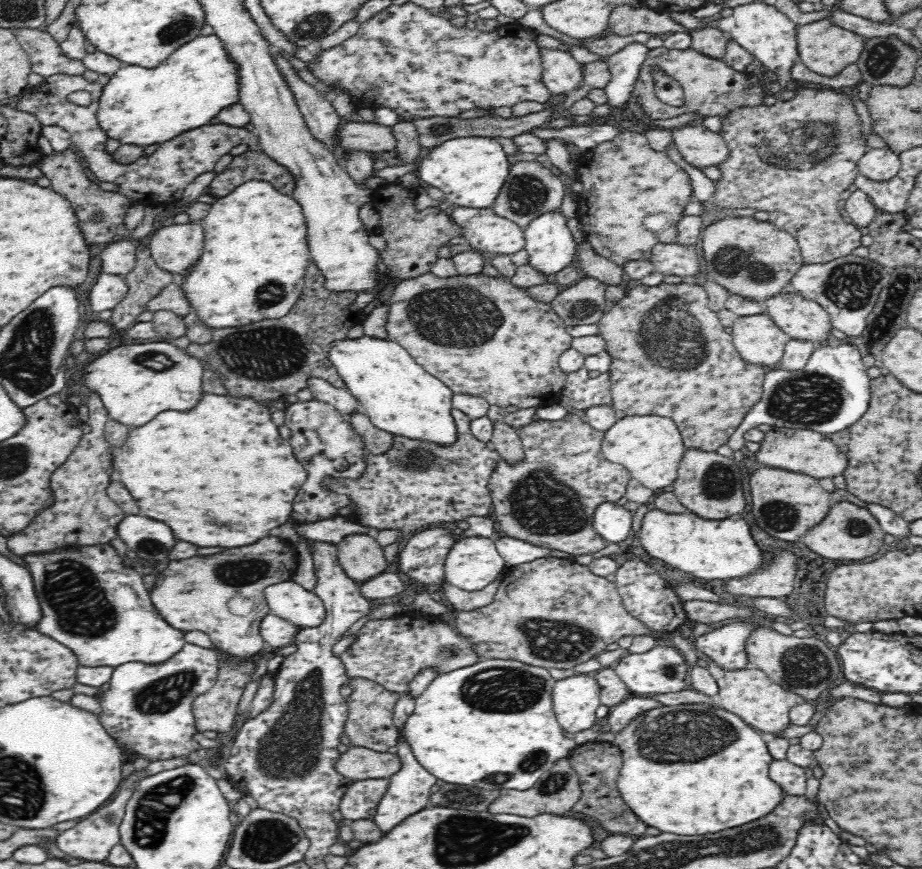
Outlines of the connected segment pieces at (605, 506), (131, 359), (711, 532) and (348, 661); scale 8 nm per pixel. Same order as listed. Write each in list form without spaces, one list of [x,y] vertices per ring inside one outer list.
[[[615,501],[602,502],[594,510],[593,528],[608,543],[626,540],[632,531],[633,513]]]
[[[172,341],[120,345],[93,360],[83,370],[82,384],[90,393],[96,393],[100,397],[109,419],[116,420],[128,428],[140,427],[164,410],[190,410],[202,398],[202,364],[182,352]]]
[[[653,509],[644,514],[639,537],[647,555],[694,577],[726,580],[760,573],[756,568],[762,564],[763,552],[750,536],[748,524],[740,518],[707,520],[690,512],[672,514]]]
[[[416,610],[405,611],[389,619],[370,619],[356,633],[354,644],[339,658],[349,679],[368,679],[398,694],[406,693],[409,682],[426,667],[441,675],[481,661],[471,642],[446,621]]]

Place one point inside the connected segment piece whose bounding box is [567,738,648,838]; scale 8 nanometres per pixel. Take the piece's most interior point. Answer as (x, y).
(598, 763)

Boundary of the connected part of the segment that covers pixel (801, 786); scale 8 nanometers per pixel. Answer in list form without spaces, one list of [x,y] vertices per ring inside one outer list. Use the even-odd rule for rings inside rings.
[[[788,759],[772,761],[769,766],[769,777],[781,786],[784,796],[802,796],[806,794],[806,770],[796,766]]]

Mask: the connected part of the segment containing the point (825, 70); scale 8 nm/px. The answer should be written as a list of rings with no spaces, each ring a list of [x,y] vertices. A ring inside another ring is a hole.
[[[827,18],[805,25],[797,25],[799,61],[816,74],[836,76],[848,64],[857,63],[865,48],[865,38],[855,32],[832,24]]]

